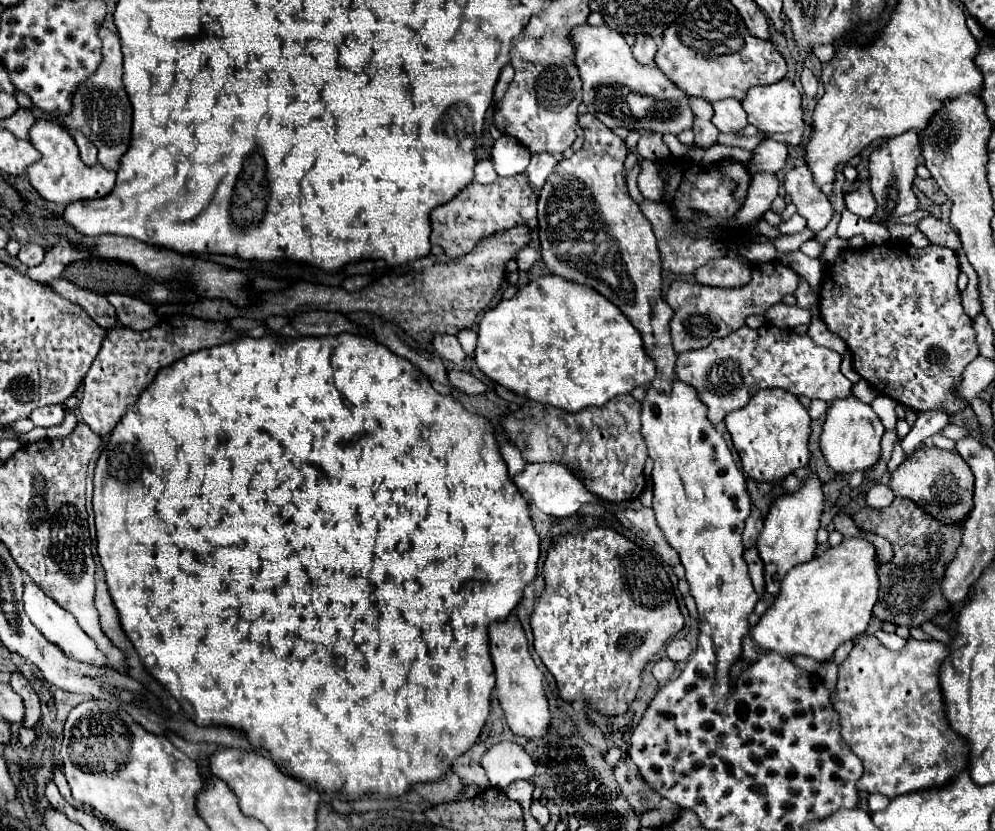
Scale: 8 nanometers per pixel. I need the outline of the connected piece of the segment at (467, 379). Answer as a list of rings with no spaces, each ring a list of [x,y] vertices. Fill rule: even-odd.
[[[447,371],[447,379],[455,389],[459,389],[463,393],[469,393],[469,395],[479,395],[487,389],[487,385],[483,381],[475,379],[469,373],[463,373],[463,371]]]

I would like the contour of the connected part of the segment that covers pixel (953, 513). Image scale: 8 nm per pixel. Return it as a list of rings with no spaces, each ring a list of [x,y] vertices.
[[[923,445],[909,455],[905,463],[891,473],[889,487],[893,489],[895,497],[905,497],[917,503],[939,523],[961,523],[973,509],[973,473],[969,465],[957,453],[939,447]]]

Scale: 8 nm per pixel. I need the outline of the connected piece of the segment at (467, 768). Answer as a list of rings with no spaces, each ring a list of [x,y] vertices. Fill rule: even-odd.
[[[471,763],[471,765],[463,765],[457,769],[459,777],[463,779],[465,785],[479,785],[481,789],[487,789],[491,787],[489,785],[489,779],[487,779],[487,773],[485,769],[479,765],[479,763]]]

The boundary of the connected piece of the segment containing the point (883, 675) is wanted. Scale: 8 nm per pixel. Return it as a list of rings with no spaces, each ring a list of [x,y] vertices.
[[[865,635],[855,641],[845,663],[839,665],[837,691],[831,695],[833,709],[841,717],[841,735],[853,753],[863,761],[863,777],[859,779],[859,791],[881,793],[897,797],[903,793],[937,787],[947,783],[959,773],[969,759],[969,743],[957,735],[945,713],[945,701],[939,687],[939,671],[945,657],[949,657],[949,645],[939,641],[915,641],[909,639],[903,651],[885,649],[875,637]]]

